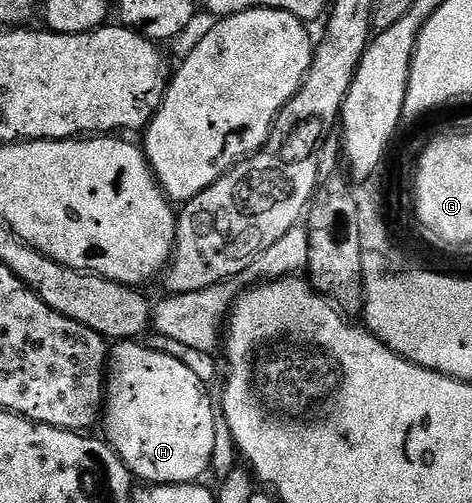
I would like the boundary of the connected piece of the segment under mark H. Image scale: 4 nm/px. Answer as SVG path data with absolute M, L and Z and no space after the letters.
M118 340L109 347L108 350L108 369L106 371L106 385L104 387L104 413L100 419L101 429L106 429L104 433L105 441L110 443L110 447L114 450L117 458L122 461L130 470L131 475L139 483L153 484L155 486L179 486L185 482L198 482L207 476L211 469L211 460L216 439L216 402L210 399L207 383L200 380L180 360L173 359L172 356L163 354L162 352L154 352L149 348L142 346L138 340Z

